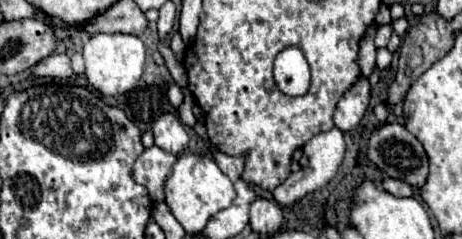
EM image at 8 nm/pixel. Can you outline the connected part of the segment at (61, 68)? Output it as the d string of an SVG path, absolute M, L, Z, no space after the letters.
M51 54L45 60L41 60L35 68L33 68L33 76L39 78L59 78L59 80L69 80L73 78L73 70L71 70L71 60L67 54Z

